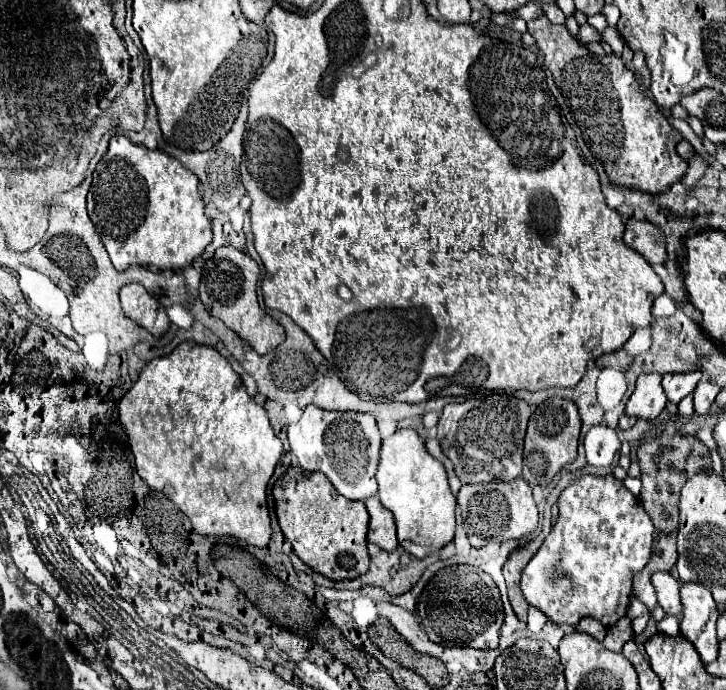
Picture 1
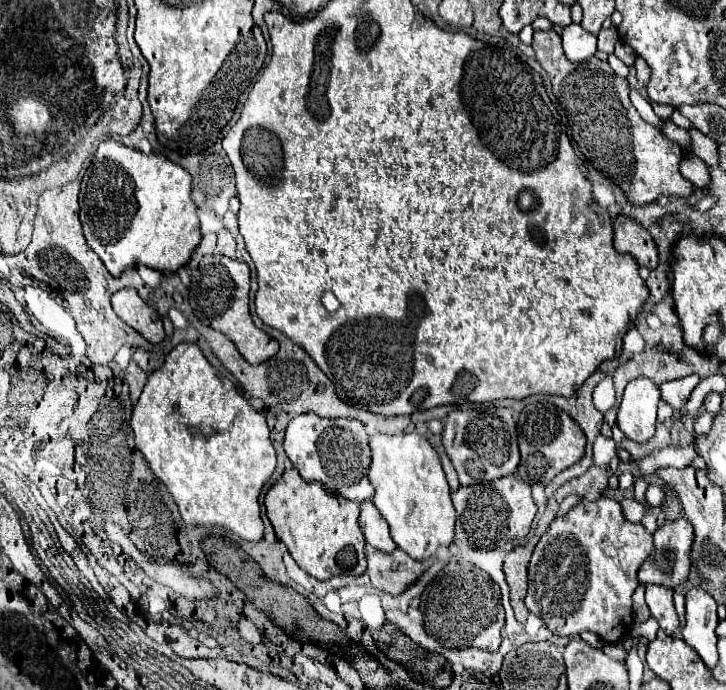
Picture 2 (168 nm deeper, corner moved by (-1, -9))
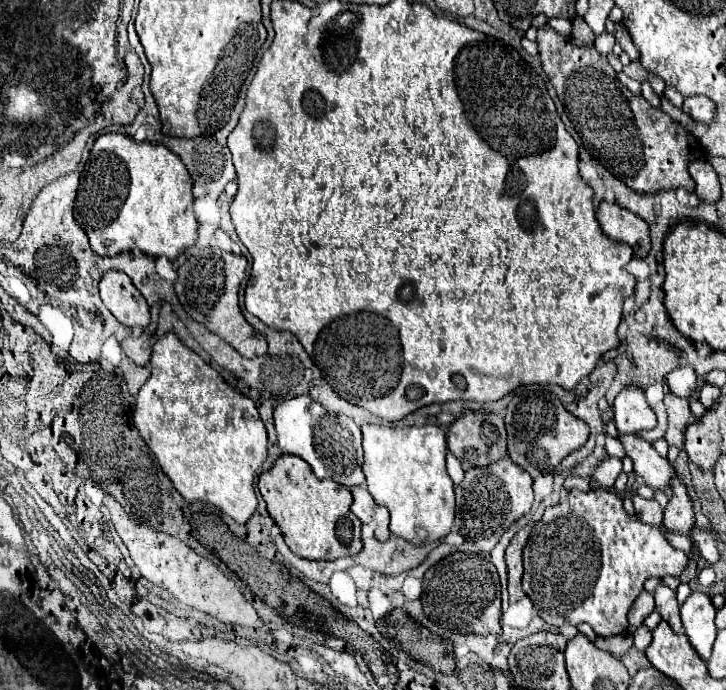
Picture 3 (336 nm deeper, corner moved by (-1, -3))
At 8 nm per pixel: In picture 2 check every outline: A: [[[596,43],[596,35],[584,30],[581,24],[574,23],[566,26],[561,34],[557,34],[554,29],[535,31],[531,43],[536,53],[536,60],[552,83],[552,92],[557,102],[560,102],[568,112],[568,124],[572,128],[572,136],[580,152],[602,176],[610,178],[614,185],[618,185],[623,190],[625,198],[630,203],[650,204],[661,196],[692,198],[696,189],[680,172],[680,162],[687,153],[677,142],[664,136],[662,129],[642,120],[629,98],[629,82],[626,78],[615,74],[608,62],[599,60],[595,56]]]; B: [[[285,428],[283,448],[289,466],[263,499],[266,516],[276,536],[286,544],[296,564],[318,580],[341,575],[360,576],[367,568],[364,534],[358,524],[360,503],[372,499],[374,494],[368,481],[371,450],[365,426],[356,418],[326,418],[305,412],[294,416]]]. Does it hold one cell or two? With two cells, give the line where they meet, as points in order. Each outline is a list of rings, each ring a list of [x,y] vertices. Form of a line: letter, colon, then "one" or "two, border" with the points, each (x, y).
A: two, border (561, 34), (560, 41), (564, 54), (571, 61), (583, 61), (594, 55)
B: two, border (289, 466), (292, 466), (305, 479), (319, 481), (330, 492), (359, 503)

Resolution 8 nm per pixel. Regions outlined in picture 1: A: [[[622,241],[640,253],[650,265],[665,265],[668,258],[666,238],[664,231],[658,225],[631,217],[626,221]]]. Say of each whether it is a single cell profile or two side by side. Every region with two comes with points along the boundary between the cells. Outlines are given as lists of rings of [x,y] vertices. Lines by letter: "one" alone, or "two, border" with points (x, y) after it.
A: one

